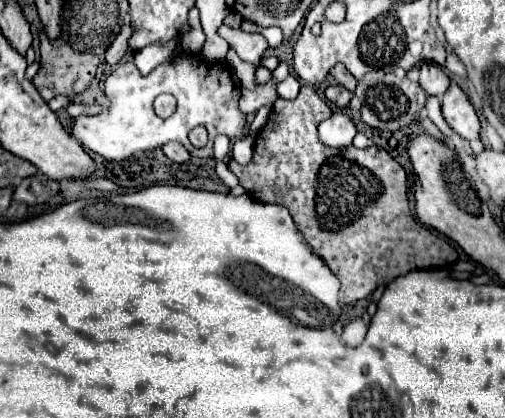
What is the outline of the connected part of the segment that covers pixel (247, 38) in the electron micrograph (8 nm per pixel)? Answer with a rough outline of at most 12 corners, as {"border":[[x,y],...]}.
{"border":[[219,27],[237,55],[259,67],[267,41],[259,33]]}

